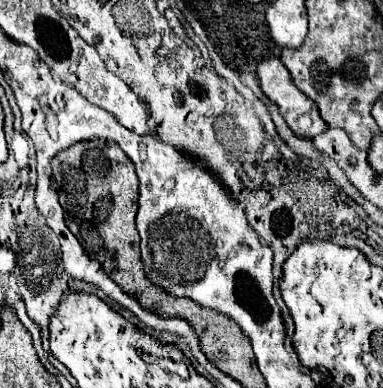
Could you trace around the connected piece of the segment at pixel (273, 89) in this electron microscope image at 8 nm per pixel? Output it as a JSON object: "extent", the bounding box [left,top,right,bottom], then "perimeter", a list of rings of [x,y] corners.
{"extent":[257,58,315,136],"perimeter":[[[269,58],[263,60],[257,66],[257,78],[261,84],[261,90],[265,92],[265,96],[275,102],[279,106],[281,116],[285,118],[285,122],[289,124],[289,128],[301,136],[301,132],[297,130],[297,116],[309,112],[315,102],[309,100],[291,80],[289,70],[283,66],[283,62],[279,58]]]}

